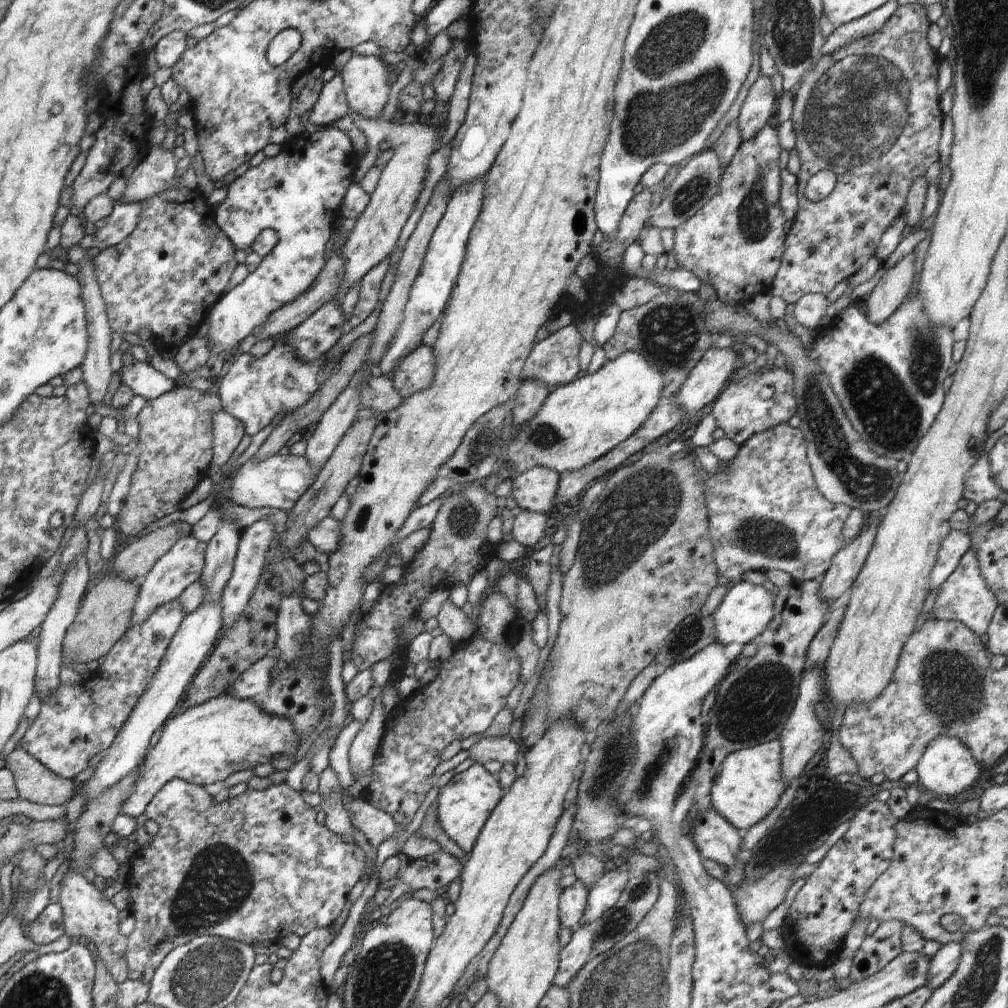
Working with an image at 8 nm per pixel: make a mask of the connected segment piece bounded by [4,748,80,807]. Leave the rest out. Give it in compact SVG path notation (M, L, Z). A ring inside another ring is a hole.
M15 748L4 766L13 774L19 796L31 803L49 807L66 806L78 794L80 784L54 774L24 749Z

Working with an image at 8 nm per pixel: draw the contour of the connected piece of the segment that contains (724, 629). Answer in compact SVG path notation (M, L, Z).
M742 580L731 583L720 606L711 614L717 639L724 646L732 643L744 646L758 638L768 628L774 616L774 600L774 595L766 590L763 585L755 585L750 581Z

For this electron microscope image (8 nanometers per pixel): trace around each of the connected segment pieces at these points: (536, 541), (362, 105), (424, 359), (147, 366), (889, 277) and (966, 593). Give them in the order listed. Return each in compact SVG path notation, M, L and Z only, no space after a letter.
M523 511L515 516L513 524L513 540L527 549L533 549L546 542L546 515Z
M348 55L338 66L350 111L367 119L382 119L388 102L389 69L380 57Z
M420 344L400 364L390 380L404 399L432 386L437 369L437 358L432 347Z
M134 360L133 363L123 364L120 372L123 383L146 401L160 398L176 386L174 381L154 369L150 362Z
M913 252L906 255L894 268L887 270L866 300L865 317L873 325L883 323L904 302L914 284Z
M973 548L960 559L956 570L939 586L936 601L932 609L932 617L941 621L957 620L965 624L977 637L984 638L994 611L999 605L997 598L988 590L979 571L978 559Z

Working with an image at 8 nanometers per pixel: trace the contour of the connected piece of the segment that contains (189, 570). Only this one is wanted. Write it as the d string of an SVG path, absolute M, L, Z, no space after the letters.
M194 535L176 541L172 548L158 559L152 570L140 581L139 591L134 601L130 626L141 625L158 607L176 601L192 584L199 580L204 568L207 543L199 541Z

